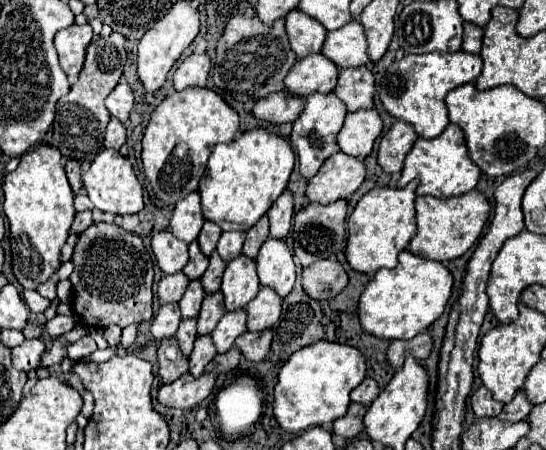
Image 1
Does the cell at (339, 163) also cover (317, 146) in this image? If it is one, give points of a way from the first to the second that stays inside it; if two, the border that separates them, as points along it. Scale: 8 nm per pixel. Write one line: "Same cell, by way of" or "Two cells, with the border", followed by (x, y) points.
Two cells, with the border (307, 182), (317, 175), (321, 166), (323, 166), (323, 162), (338, 151)

